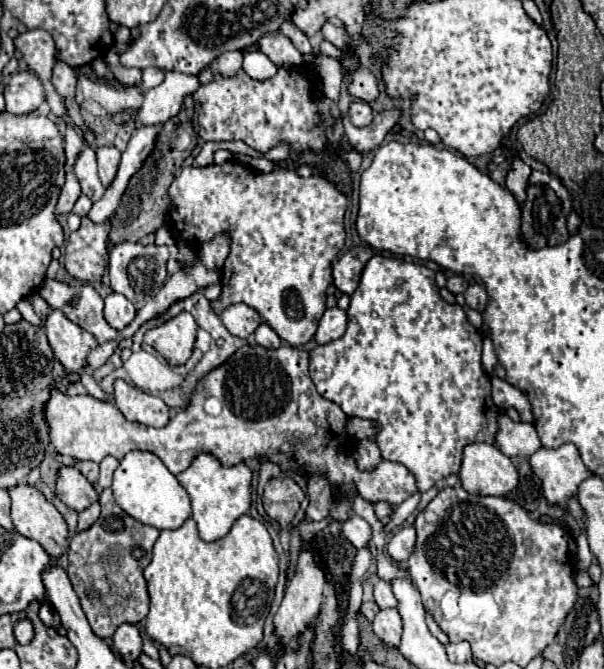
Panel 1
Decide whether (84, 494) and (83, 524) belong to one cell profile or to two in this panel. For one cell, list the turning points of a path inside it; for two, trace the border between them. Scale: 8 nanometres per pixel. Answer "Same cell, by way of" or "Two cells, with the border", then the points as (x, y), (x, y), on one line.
Two cells, with the border (78, 513), (83, 512), (88, 508), (91, 508), (92, 504), (95, 504), (97, 501), (99, 501)

